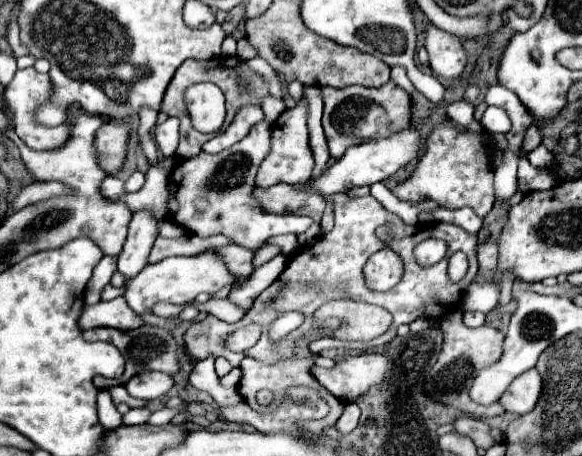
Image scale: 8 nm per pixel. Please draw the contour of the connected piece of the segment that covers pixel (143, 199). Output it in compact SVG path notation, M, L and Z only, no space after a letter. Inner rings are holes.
M160 158L146 172L146 184L138 192L124 194L120 198L110 198L110 200L126 204L126 208L132 214L146 210L146 212L152 212L156 220L162 220L168 214L168 210L166 210L166 200L168 200L166 182L168 182L172 168L174 168L174 158Z

